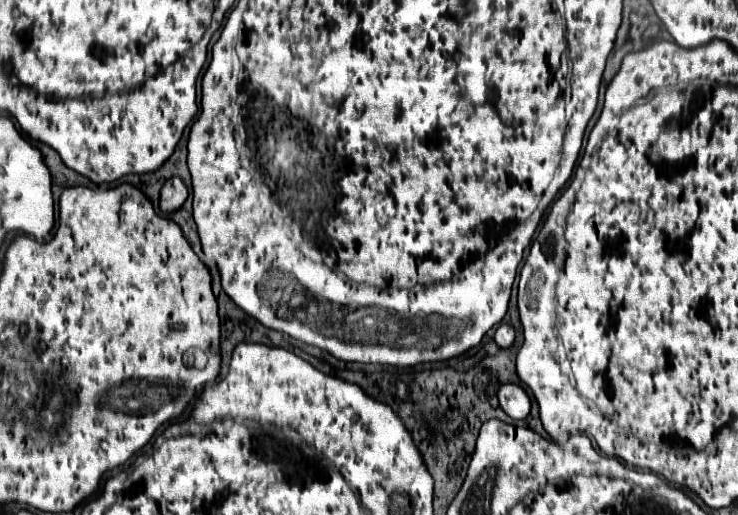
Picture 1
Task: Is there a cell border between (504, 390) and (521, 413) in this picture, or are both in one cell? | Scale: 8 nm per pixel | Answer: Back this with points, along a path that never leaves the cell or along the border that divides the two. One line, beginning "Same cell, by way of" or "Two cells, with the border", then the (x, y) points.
Same cell, by way of (520, 397)

